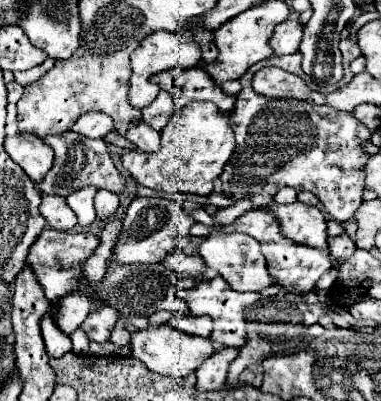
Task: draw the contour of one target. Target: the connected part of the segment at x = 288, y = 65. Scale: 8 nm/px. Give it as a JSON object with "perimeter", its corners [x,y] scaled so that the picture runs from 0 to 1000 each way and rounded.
{"perimeter":[[[772,130],[766,140],[756,140],[756,145],[730,145],[730,150],[735,150],[730,160],[740,160],[740,165],[735,165],[740,175],[777,180],[777,185],[787,185],[787,190],[803,190],[803,185],[793,180],[793,135],[787,135],[787,130]]]}

